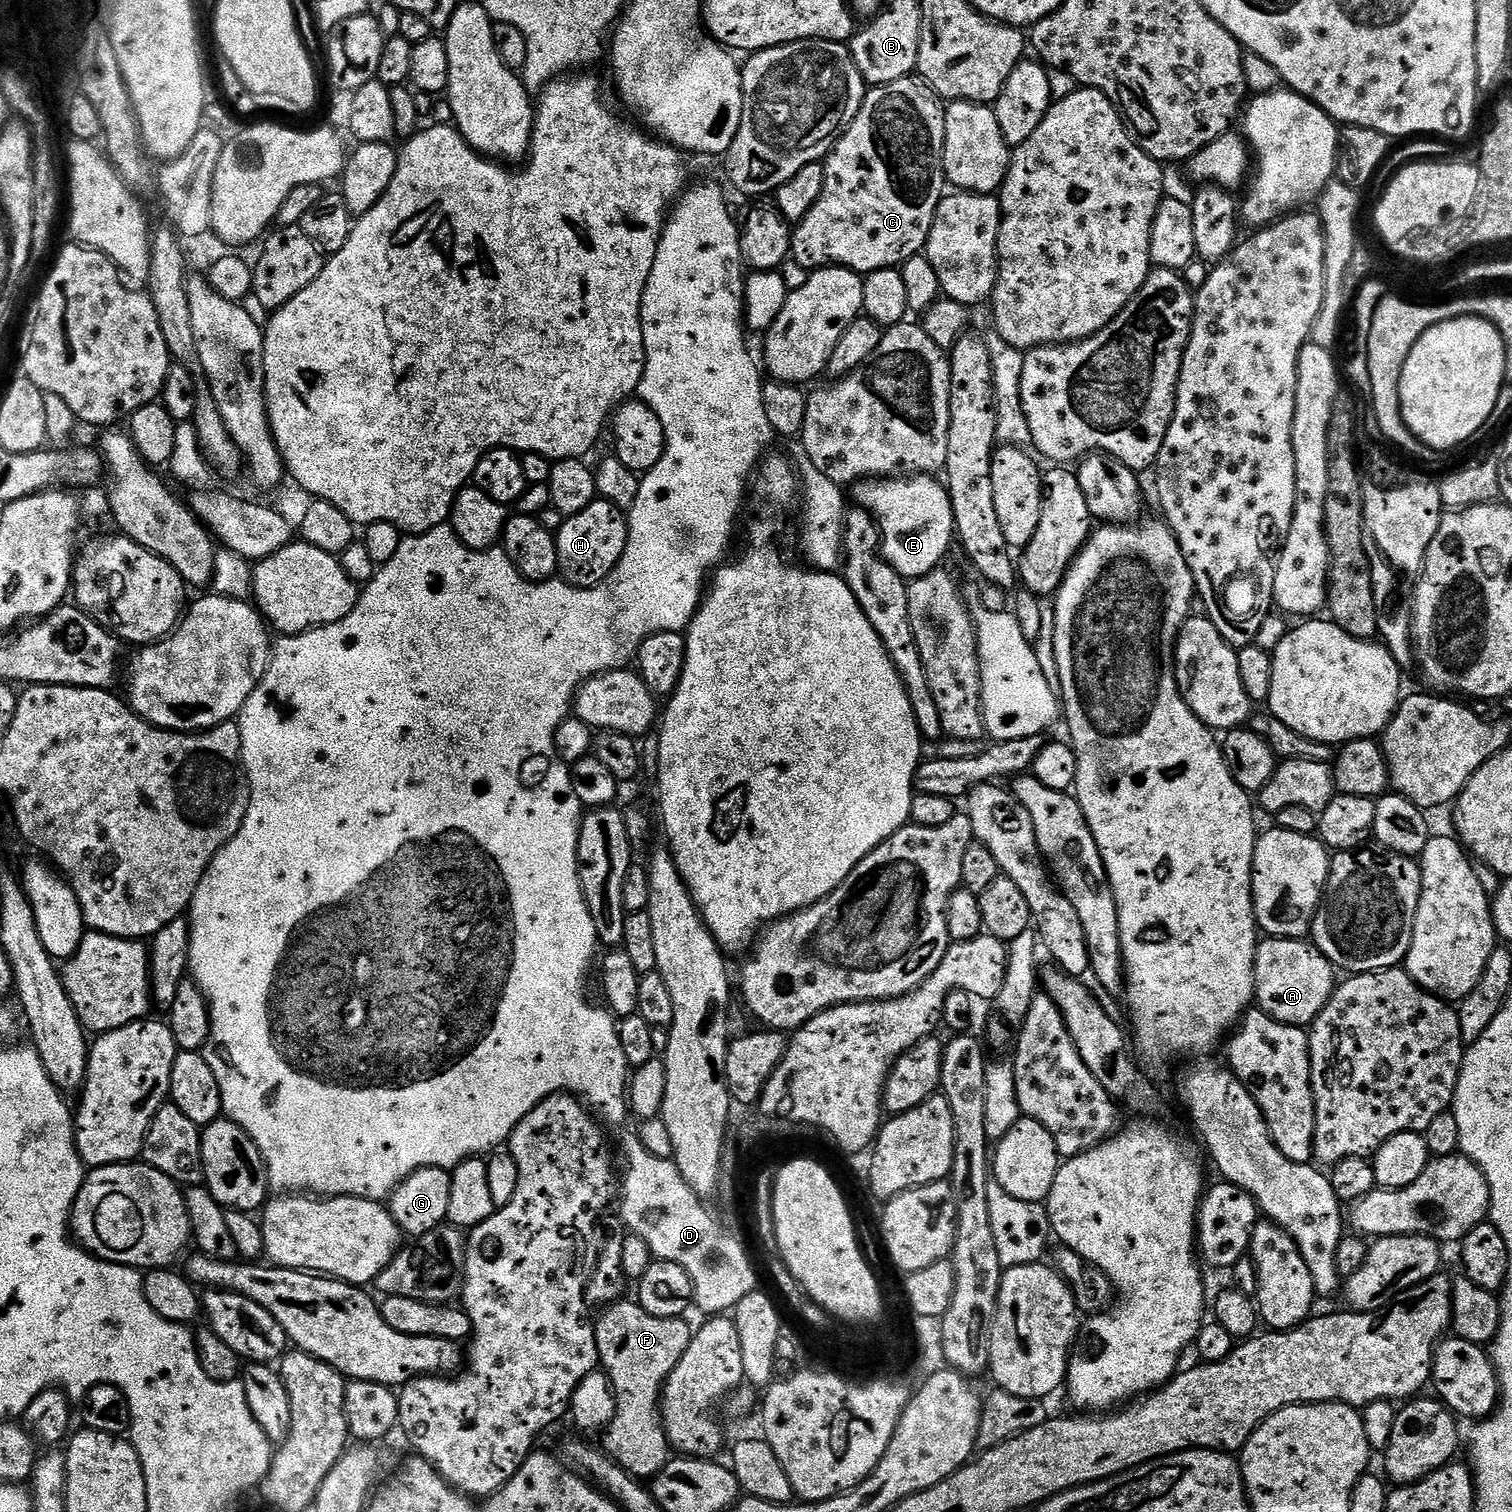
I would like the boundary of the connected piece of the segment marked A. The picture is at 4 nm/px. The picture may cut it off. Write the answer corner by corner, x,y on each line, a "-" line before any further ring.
1265,937
1255,952
1255,994
1259,1009
1286,1025
1307,1027
1335,992
1335,967
1309,941

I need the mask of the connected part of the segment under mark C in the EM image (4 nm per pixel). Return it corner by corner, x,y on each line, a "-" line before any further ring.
915,75
869,87
854,122
823,161
822,194
810,214
795,225
791,259
796,259
807,270
835,266
867,274
883,268
899,269
911,256
921,255
928,246
934,214
946,195
945,111
945,105
932,87

